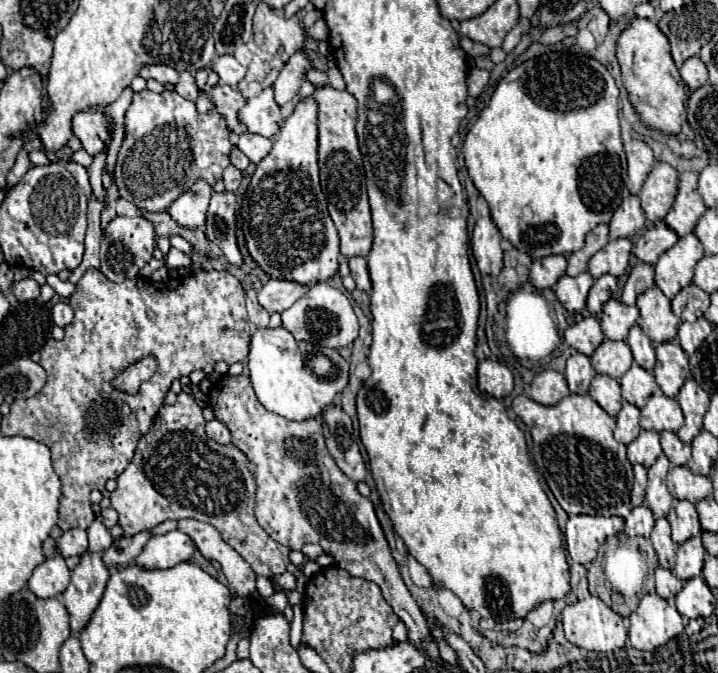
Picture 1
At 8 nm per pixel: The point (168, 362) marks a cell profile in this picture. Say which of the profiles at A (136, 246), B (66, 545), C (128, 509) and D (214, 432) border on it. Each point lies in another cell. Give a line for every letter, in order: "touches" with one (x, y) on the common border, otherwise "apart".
A: touches (113, 280)
B: touches (74, 527)
C: touches (138, 442)
D: apart

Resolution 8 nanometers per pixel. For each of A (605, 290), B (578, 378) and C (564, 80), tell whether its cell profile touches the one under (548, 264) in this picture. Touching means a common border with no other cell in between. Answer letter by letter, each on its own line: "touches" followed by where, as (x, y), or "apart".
A: apart
B: apart
C: touches (548, 255)

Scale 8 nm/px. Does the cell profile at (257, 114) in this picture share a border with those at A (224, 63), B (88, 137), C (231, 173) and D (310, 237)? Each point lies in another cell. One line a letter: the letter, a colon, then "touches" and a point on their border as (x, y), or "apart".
A: apart
B: apart
C: apart
D: touches (280, 129)

